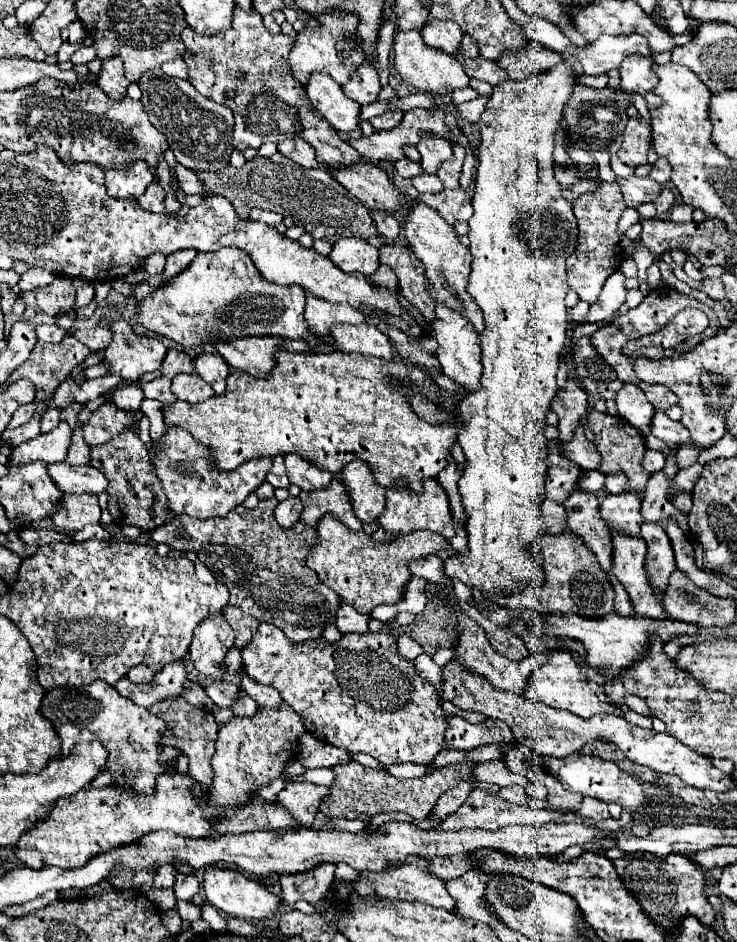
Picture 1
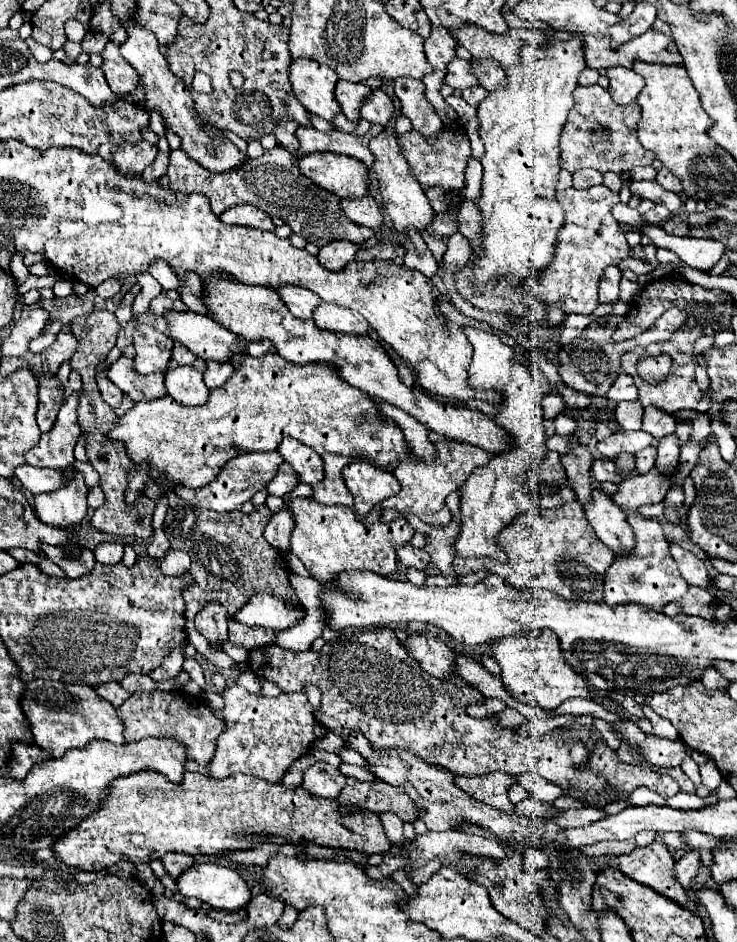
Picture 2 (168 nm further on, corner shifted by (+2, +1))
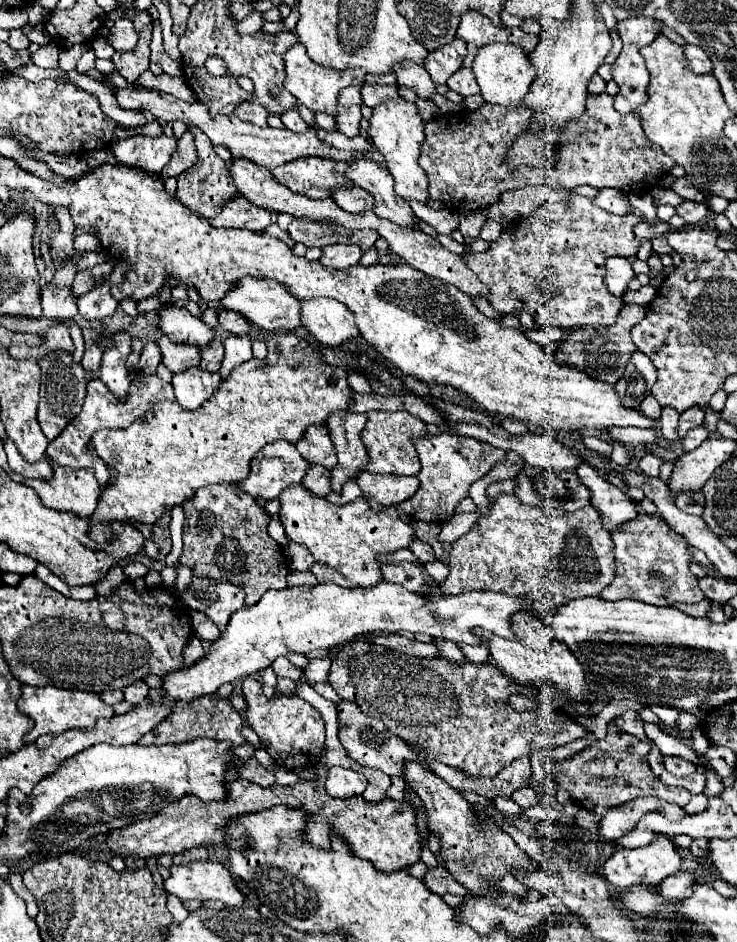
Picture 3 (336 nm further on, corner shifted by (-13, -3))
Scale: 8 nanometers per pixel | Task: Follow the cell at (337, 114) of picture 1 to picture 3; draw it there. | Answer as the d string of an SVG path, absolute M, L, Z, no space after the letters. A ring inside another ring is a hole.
M294 43L286 53L284 53L284 65L286 65L286 79L284 79L284 87L298 99L298 103L306 105L310 111L322 111L328 115L336 113L336 93L348 85L362 85L366 71L356 67L356 69L344 69L344 71L336 71L336 69L328 69L322 65L316 65L308 55L306 55L306 47L302 43Z

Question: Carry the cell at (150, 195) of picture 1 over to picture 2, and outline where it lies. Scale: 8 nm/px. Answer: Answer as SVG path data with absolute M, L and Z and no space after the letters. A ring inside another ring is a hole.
M157 153L157 157L155 157L155 161L143 171L143 179L147 181L147 183L155 183L155 181L159 181L165 173L167 173L167 163L169 163L169 159L167 159L169 155L167 153Z

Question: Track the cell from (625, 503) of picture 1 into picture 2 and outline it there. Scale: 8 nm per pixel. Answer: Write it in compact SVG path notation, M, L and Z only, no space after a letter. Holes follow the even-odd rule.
M655 467L645 475L633 475L619 483L611 501L625 511L637 511L641 505L659 503L665 499L665 493L671 487L671 477L663 477L655 471Z

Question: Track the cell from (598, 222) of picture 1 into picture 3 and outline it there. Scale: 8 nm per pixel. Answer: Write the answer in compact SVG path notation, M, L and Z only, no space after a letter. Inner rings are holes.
M570 195L562 203L544 203L530 217L512 221L510 229L504 229L498 241L490 243L486 253L462 255L466 265L484 281L492 293L490 305L502 313L526 311L532 315L536 327L560 327L574 329L582 325L612 325L620 313L622 299L604 289L604 261L606 257L630 257L636 255L640 243L632 229L640 221L636 215L614 215L596 207L588 197Z

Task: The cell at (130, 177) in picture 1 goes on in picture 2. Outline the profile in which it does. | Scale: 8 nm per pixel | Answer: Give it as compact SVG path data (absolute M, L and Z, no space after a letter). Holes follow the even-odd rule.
M141 141L141 145L101 145L99 155L111 163L123 177L139 177L147 165L153 163L157 147Z

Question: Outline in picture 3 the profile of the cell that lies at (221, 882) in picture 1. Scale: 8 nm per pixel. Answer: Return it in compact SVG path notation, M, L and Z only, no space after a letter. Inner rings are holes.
M192 861L172 865L170 877L164 879L164 889L182 901L218 899L226 907L242 907L244 895L234 885L230 871L216 861Z

